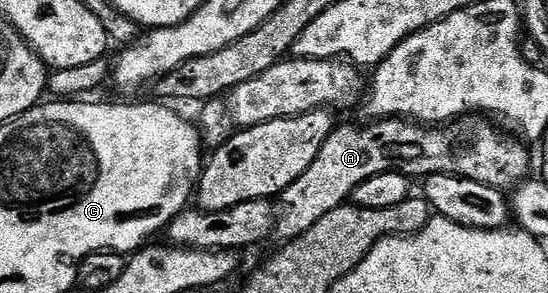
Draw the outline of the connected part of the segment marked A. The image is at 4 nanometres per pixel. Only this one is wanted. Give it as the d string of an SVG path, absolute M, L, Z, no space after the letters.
M468 114L450 121L446 126L428 126L402 118L367 122L364 128L347 124L337 126L329 134L325 146L313 158L313 166L297 178L281 194L277 204L274 239L296 240L335 208L348 203L351 191L361 182L382 172L402 172L412 178L445 174L464 176L500 190L511 190L532 175L528 145L498 132L483 114Z

